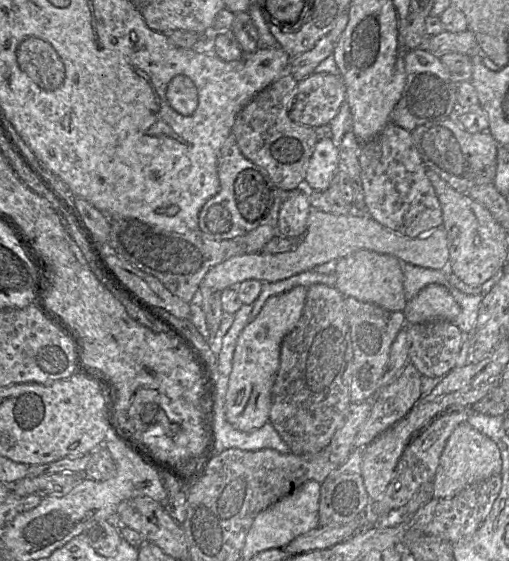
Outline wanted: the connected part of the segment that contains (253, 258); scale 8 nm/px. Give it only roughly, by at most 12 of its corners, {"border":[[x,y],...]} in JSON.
{"border":[[311,207],[294,250],[233,256],[200,286],[278,282],[359,250],[449,272],[442,227],[410,238]]}

